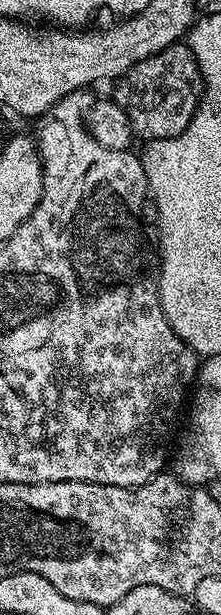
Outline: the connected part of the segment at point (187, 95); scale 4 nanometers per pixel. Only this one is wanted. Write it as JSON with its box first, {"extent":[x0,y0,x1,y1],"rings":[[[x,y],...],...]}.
{"extent":[113,42,203,142],"rings":[[[180,42],[137,62],[114,88],[113,99],[125,110],[132,133],[143,142],[164,140],[181,134],[189,126],[203,98],[203,75],[191,49]]]}

